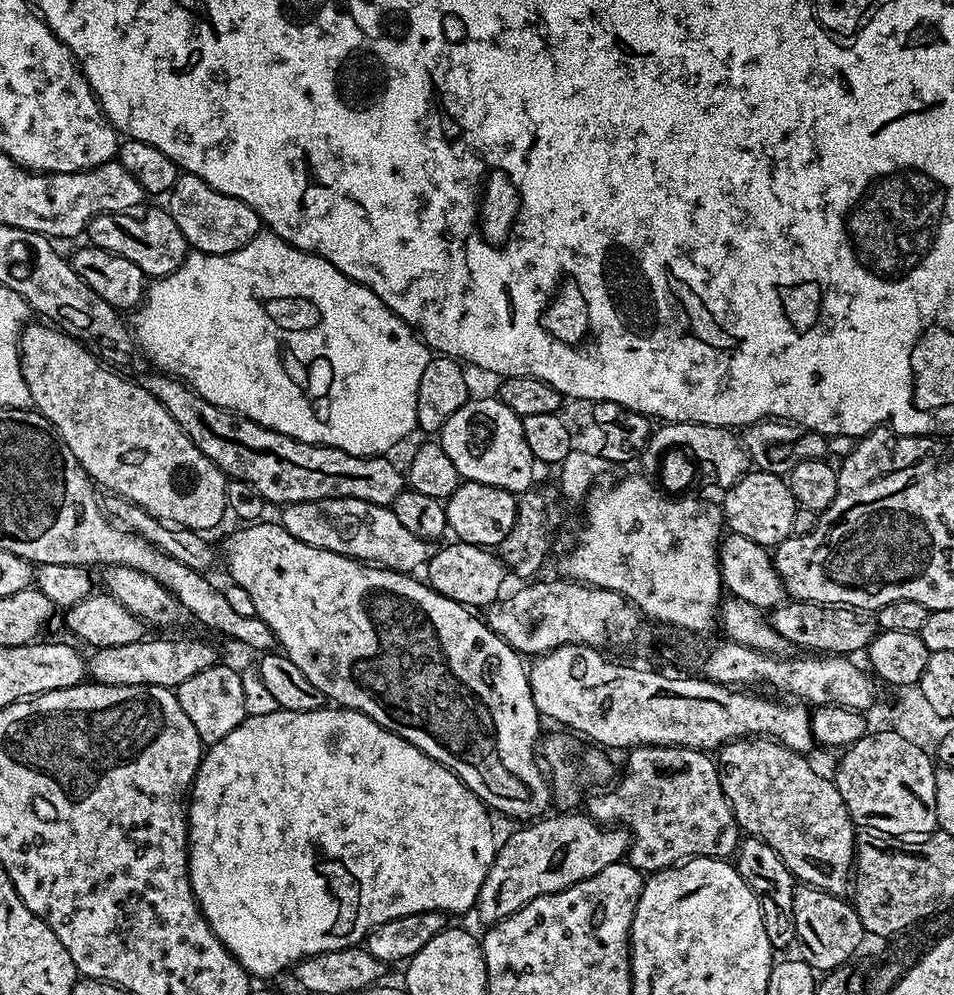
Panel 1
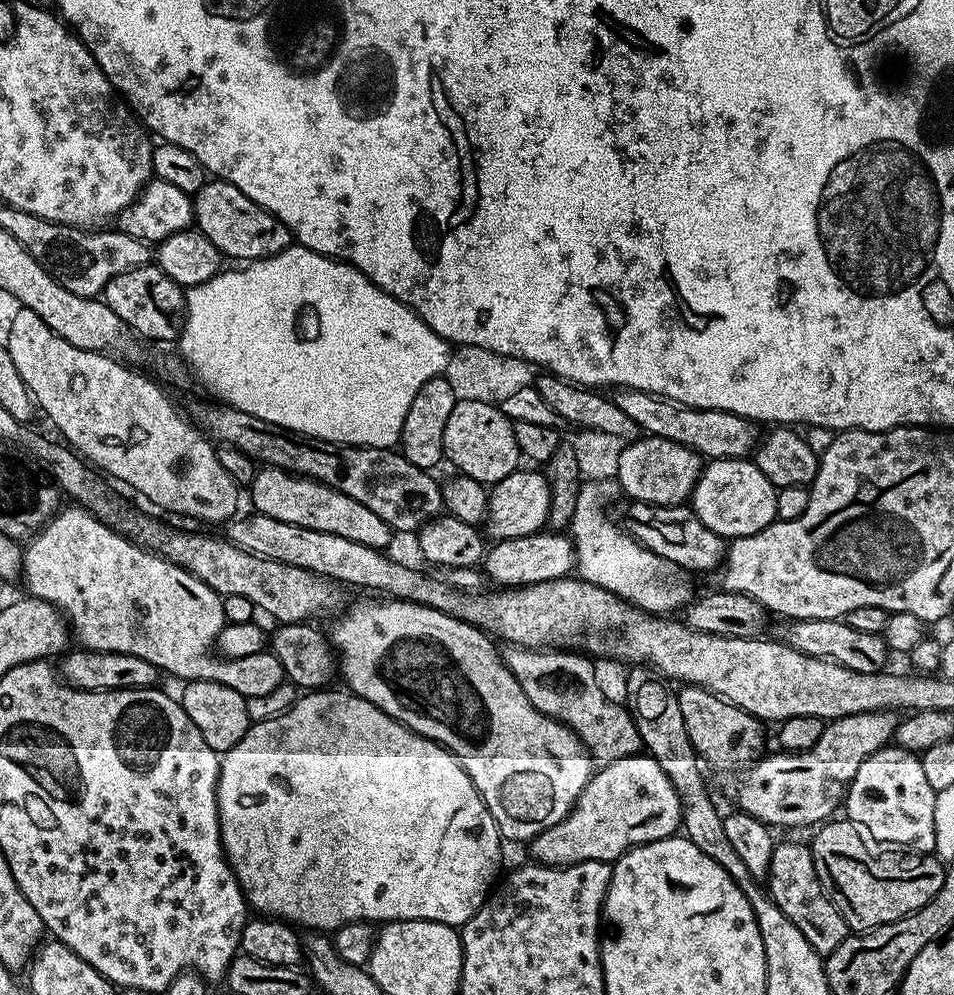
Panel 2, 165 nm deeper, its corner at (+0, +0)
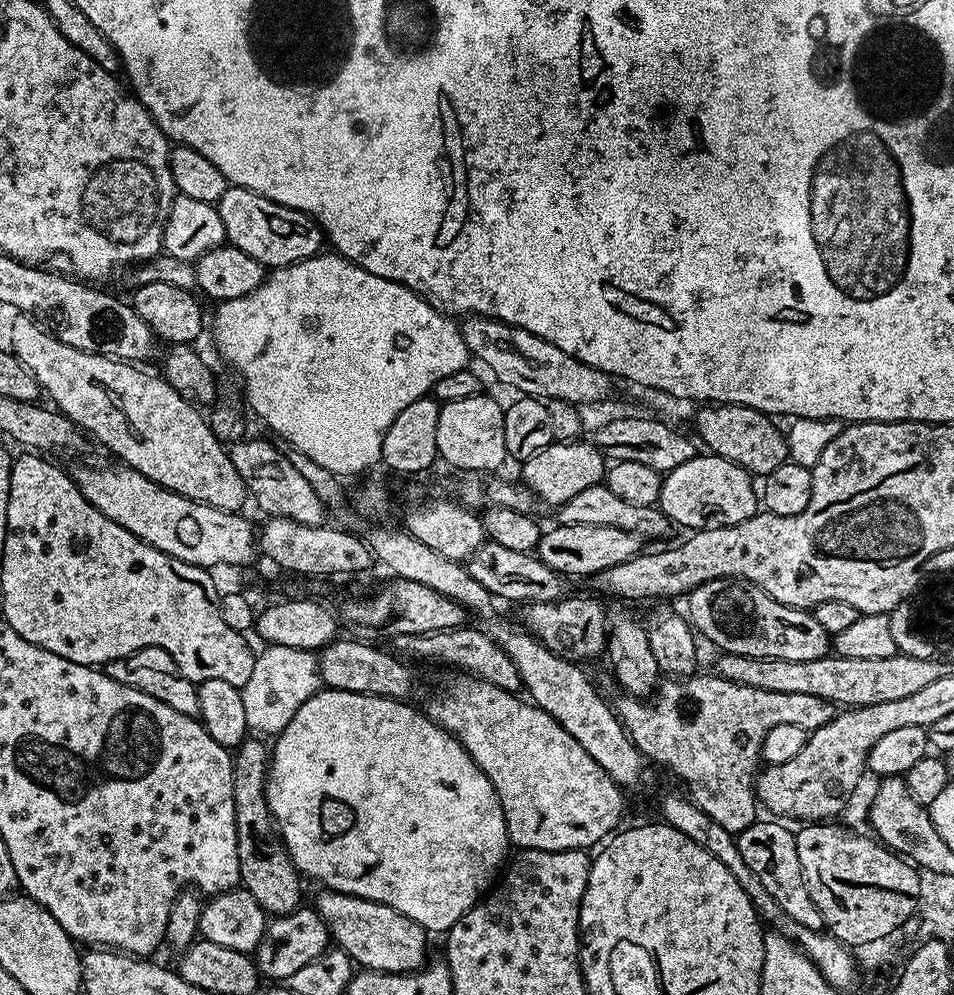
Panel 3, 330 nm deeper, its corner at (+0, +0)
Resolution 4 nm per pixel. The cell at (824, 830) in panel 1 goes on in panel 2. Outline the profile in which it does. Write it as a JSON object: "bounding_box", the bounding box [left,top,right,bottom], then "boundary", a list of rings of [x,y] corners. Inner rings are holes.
{"bounding_box":[676,684,765,774],"boundary":[[[696,684],[681,687],[676,692],[678,706],[682,706],[682,722],[690,734],[690,742],[697,756],[705,765],[721,768],[724,774],[755,764],[765,755],[765,725],[749,712],[736,708],[728,700],[715,696],[710,690],[699,688]]]}

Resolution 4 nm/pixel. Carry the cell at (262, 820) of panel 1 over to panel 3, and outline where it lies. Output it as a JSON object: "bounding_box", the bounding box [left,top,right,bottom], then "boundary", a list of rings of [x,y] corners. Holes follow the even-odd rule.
{"bounding_box":[264,688,510,934],"boundary":[[[324,688],[316,692],[301,706],[298,714],[290,718],[290,726],[286,726],[286,730],[275,737],[270,748],[264,793],[268,809],[276,822],[278,835],[301,877],[308,879],[309,876],[310,879],[317,880],[329,892],[341,892],[382,902],[398,910],[398,914],[406,914],[406,918],[418,922],[429,933],[444,934],[454,926],[454,922],[458,922],[458,918],[462,918],[475,904],[479,904],[485,893],[493,887],[494,881],[505,867],[504,855],[510,849],[510,841],[504,811],[490,778],[482,774],[474,758],[470,758],[467,750],[445,728],[440,728],[421,709],[419,712],[412,706],[402,700],[391,700],[389,696],[354,694],[337,688]]]}

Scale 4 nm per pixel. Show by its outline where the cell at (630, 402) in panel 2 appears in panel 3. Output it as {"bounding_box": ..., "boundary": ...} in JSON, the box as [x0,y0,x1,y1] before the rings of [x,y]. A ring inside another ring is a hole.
{"bounding_box":[460,315,614,406],"boundary":[[[470,315],[463,317],[460,324],[460,333],[466,342],[469,353],[475,359],[477,356],[502,383],[517,388],[517,393],[525,396],[535,396],[545,402],[562,399],[570,404],[581,406],[601,399],[607,393],[604,391],[611,384],[614,384],[613,377],[608,376],[602,370],[578,362],[578,358],[566,354],[566,350],[558,350],[558,346],[554,346],[554,342],[546,342],[542,338],[530,334],[530,330],[522,330],[518,326],[495,320],[489,316]]]}

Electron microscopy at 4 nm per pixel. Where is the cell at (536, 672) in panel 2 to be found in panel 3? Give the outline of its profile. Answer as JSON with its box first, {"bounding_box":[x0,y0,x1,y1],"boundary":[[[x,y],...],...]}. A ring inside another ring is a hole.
{"bounding_box":[390,626,521,694],"boundary":[[[479,626],[447,628],[430,634],[402,634],[391,637],[390,644],[393,644],[391,647],[401,657],[409,661],[425,660],[428,664],[445,664],[446,667],[452,668],[448,670],[475,676],[476,679],[490,682],[507,692],[516,694],[521,691],[520,675],[514,662],[510,662],[510,654],[506,654],[506,650],[502,650],[498,643],[486,638]]]}

